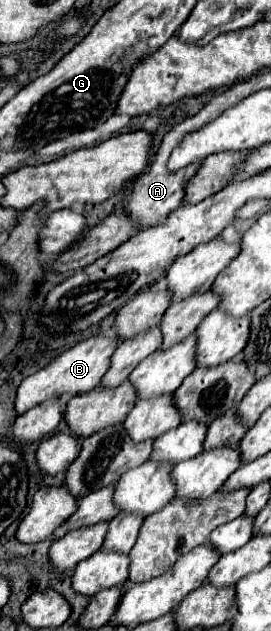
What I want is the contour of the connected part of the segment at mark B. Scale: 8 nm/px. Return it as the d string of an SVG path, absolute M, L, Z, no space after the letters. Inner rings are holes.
M96 335L96 337L82 341L82 347L68 349L66 353L56 357L48 367L26 377L20 383L18 395L16 395L16 413L22 415L22 413L30 411L32 407L36 407L44 401L50 401L50 399L70 399L70 397L76 397L80 393L92 391L100 383L106 369L110 367L110 357L112 357L116 347L118 347L118 341L114 335L112 337Z

